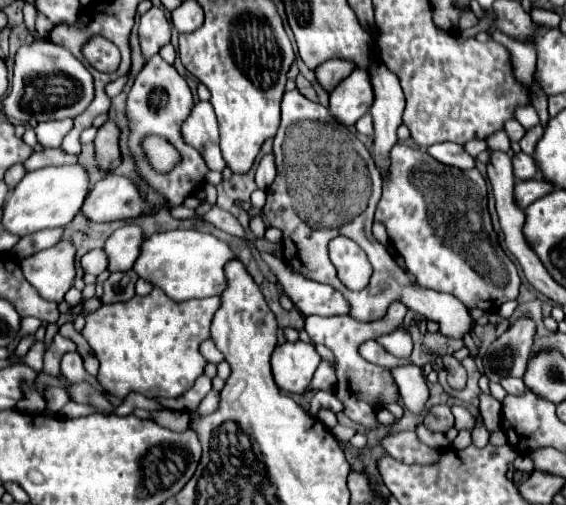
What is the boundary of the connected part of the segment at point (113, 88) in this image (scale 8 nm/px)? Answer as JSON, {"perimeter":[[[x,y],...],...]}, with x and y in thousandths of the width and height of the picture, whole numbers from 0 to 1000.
{"perimeter":[[[226,147],[210,152],[187,168],[186,180],[194,194],[210,188],[226,160]]]}

